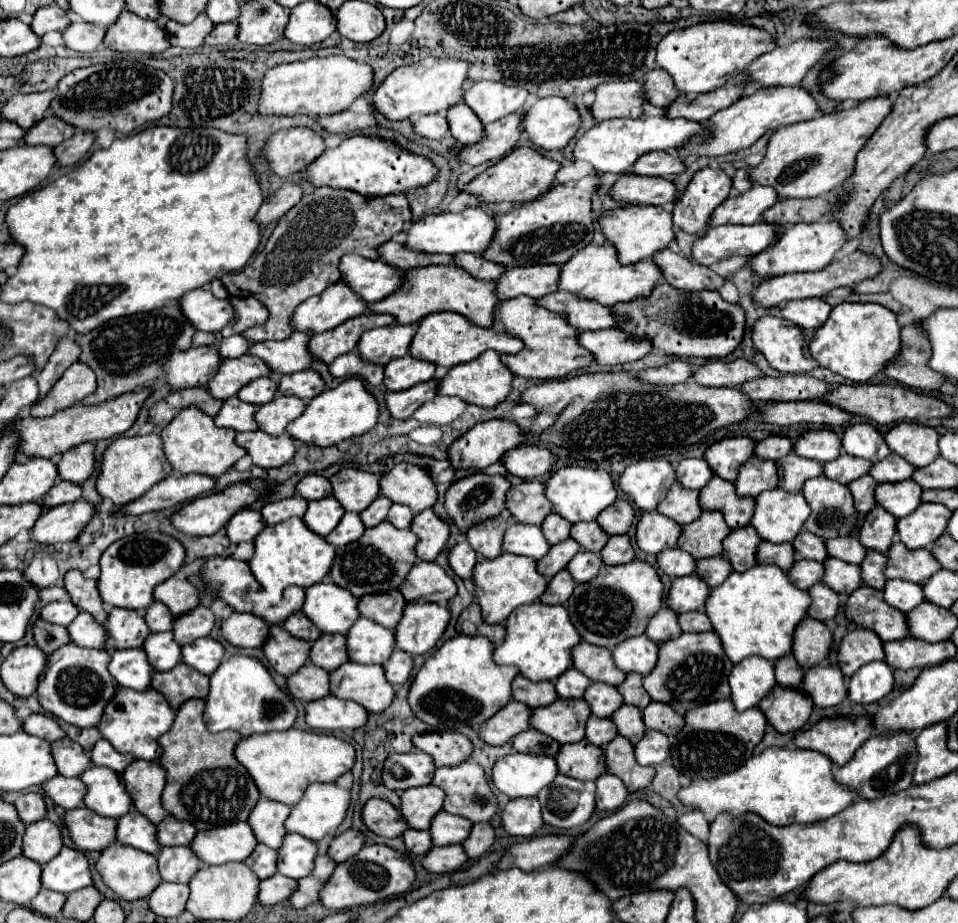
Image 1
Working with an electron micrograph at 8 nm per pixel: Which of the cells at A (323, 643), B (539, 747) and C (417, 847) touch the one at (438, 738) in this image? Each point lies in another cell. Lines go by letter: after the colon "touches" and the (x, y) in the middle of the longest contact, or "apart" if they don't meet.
A: apart
B: apart
C: apart

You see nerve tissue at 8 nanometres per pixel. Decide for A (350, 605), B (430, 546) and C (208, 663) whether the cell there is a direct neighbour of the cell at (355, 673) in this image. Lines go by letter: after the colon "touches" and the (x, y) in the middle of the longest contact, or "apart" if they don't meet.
A: apart
B: apart
C: apart

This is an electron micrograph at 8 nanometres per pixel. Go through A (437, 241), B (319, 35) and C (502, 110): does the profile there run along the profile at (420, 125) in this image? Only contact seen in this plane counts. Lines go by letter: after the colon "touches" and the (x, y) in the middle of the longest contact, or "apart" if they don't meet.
A: apart
B: apart
C: apart

